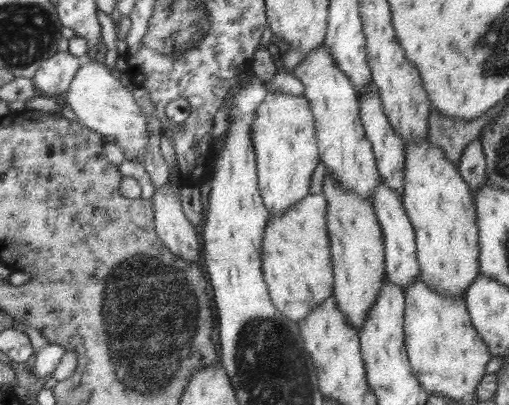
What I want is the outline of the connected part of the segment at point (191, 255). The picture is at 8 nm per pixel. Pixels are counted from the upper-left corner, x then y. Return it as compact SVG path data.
M170 182L155 189L151 199L155 233L171 253L197 263L201 251L198 235L183 213L180 190L181 186Z

